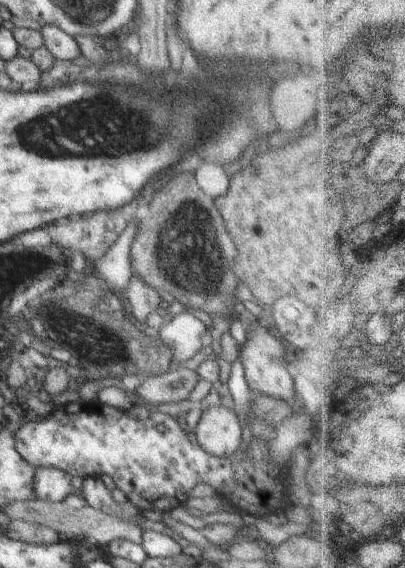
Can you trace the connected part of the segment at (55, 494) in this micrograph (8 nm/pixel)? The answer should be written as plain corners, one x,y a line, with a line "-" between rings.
39,467
33,479
36,499
48,503
64,501
72,492
72,477
58,468

